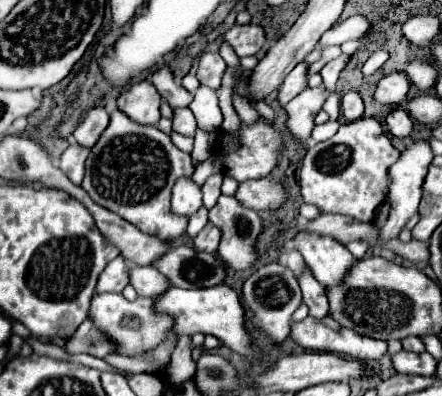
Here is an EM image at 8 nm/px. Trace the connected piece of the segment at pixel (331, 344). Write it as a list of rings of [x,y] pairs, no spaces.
[[[307,316],[301,322],[291,322],[289,338],[303,348],[345,354],[361,362],[369,360],[371,354],[385,354],[385,342],[361,338],[359,334],[353,334],[353,330],[337,326],[337,322],[333,322],[333,318],[329,316],[325,316],[323,320]]]

